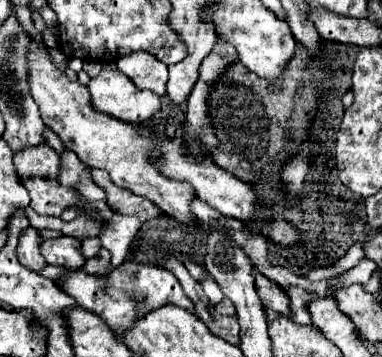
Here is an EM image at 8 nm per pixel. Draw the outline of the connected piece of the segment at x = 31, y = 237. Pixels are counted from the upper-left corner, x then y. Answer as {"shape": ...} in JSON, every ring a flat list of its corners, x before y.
{"shape":[[29,227,21,233,19,237,19,249,17,249,17,255,19,255,19,263,23,263,27,269,39,273,47,267,47,263,43,261,41,253,39,253,39,243,41,243,41,237,39,233]]}

